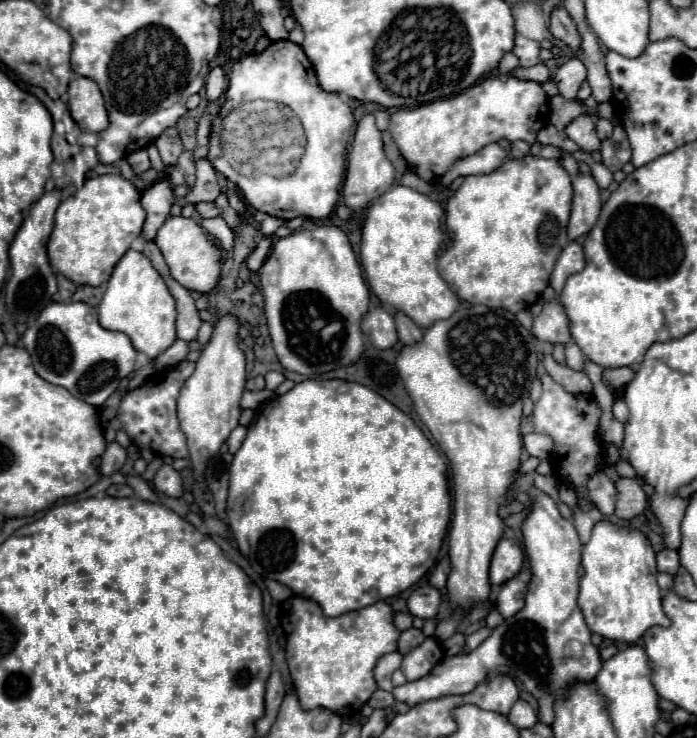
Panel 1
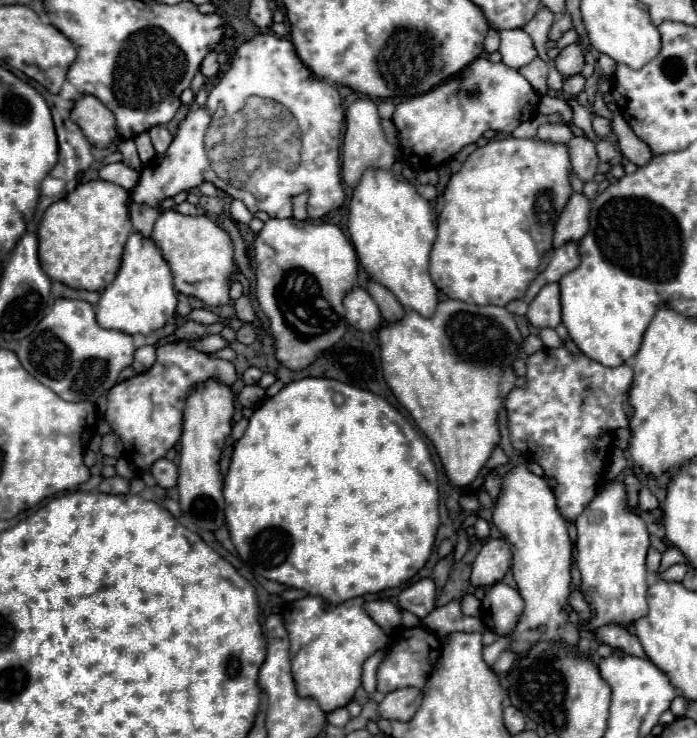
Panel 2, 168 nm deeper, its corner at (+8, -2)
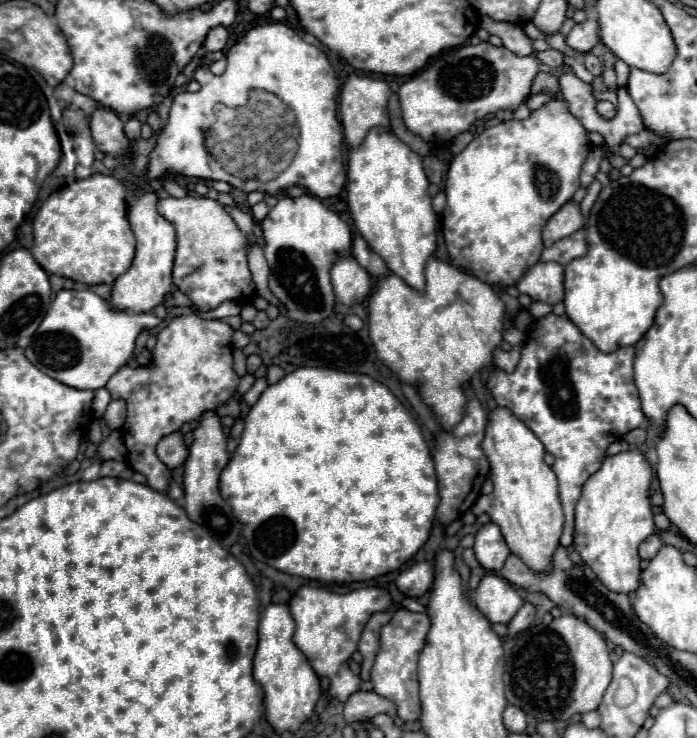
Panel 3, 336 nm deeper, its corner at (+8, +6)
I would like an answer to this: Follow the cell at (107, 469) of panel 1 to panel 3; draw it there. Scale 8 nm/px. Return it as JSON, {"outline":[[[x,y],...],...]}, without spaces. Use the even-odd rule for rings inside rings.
{"outline":[[[112,400],[108,404],[108,410],[106,410],[106,420],[110,422],[112,430],[120,430],[122,422],[124,422],[124,412],[126,412],[126,402],[124,400]]]}

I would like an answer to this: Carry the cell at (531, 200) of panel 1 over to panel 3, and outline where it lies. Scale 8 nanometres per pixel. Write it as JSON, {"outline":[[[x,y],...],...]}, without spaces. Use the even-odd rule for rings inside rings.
{"outline":[[[562,96],[548,100],[538,110],[532,110],[524,120],[506,120],[478,134],[450,162],[444,192],[446,210],[442,216],[442,234],[448,254],[456,266],[468,268],[480,280],[494,286],[510,286],[520,280],[528,264],[536,264],[544,250],[540,232],[548,218],[556,214],[580,186],[580,170],[586,162],[592,144],[588,130],[576,116],[570,114],[568,102]]]}

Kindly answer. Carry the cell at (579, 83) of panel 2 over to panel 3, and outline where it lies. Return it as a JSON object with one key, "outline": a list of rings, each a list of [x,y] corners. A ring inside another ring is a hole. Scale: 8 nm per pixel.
{"outline":[[[548,48],[548,50],[544,50],[544,52],[536,52],[536,56],[538,56],[540,62],[544,62],[544,64],[548,64],[548,66],[554,66],[554,68],[564,64],[562,54],[560,54],[558,50],[554,50],[554,48]]]}

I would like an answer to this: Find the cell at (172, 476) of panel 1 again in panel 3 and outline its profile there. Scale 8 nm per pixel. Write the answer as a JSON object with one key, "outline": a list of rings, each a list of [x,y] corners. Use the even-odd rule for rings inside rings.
{"outline":[[[172,432],[170,436],[162,438],[158,444],[156,454],[160,456],[160,460],[168,466],[168,468],[176,468],[180,464],[184,464],[184,460],[188,458],[188,448],[182,440],[182,432]]]}

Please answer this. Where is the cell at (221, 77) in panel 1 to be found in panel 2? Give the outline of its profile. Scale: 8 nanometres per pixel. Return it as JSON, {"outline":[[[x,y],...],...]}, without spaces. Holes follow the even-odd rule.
{"outline":[[[210,52],[210,54],[204,58],[204,62],[202,62],[202,66],[200,66],[200,72],[204,74],[206,80],[216,78],[216,74],[218,74],[218,62],[216,62],[216,54],[214,54],[214,52]]]}

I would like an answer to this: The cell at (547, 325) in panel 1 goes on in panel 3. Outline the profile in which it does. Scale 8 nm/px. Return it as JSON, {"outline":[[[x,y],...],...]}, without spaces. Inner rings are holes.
{"outline":[[[536,262],[524,272],[516,288],[532,300],[556,304],[564,298],[564,266],[558,262]]]}

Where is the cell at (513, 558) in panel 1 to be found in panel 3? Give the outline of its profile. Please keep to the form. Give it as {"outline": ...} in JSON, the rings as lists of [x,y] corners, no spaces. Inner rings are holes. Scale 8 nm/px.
{"outline":[[[494,522],[484,524],[476,532],[476,542],[474,542],[474,554],[476,560],[492,572],[498,572],[504,566],[504,560],[510,556],[510,548],[502,538],[500,528]]]}

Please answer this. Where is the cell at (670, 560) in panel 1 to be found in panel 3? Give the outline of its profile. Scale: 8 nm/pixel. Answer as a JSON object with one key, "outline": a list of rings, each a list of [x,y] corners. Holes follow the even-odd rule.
{"outline":[[[652,534],[652,536],[648,536],[642,544],[640,544],[640,548],[638,548],[638,554],[640,554],[640,558],[644,558],[644,560],[650,560],[658,550],[660,550],[660,546],[662,546],[662,542],[660,542],[660,538],[656,536],[656,534]]]}

